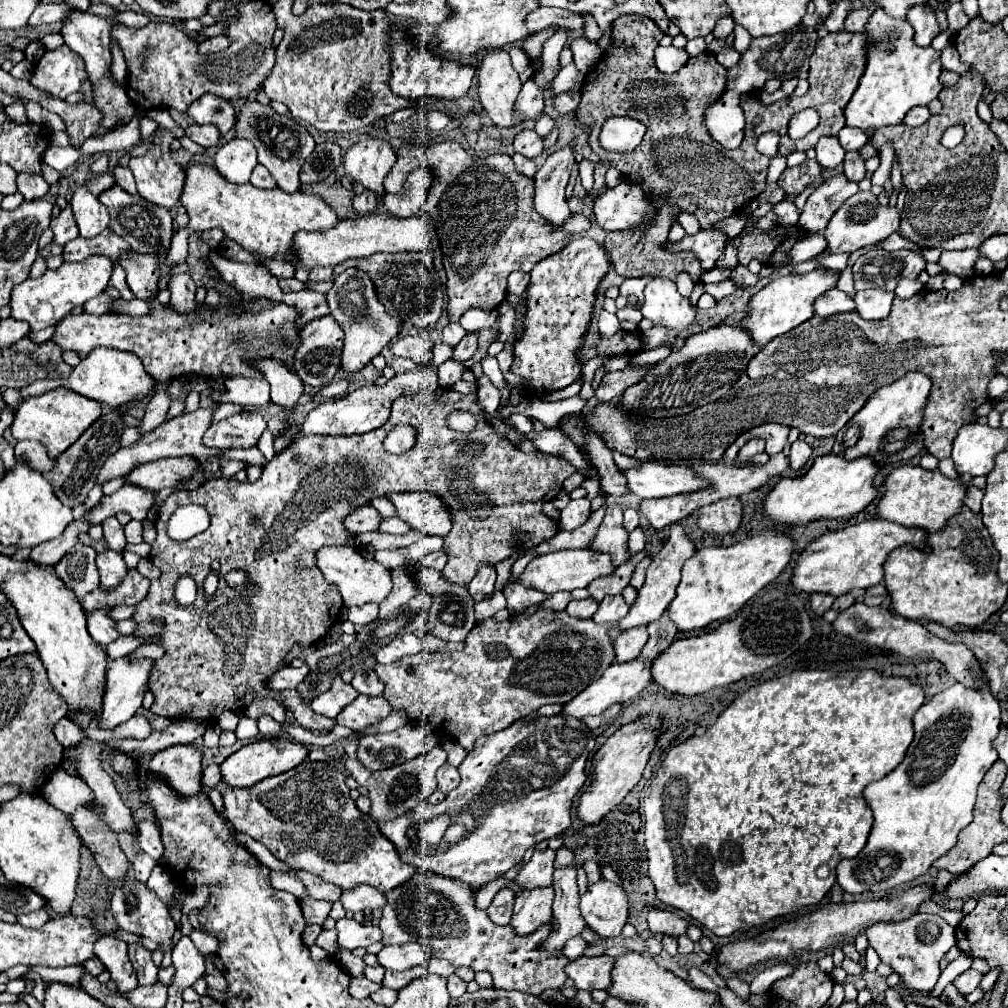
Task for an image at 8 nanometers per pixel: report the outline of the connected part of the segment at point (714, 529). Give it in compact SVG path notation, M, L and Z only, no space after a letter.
M737 497L719 499L717 503L705 505L697 513L697 525L715 535L727 535L739 529L743 519L743 505Z

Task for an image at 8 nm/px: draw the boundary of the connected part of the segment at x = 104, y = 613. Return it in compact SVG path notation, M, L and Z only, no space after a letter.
M101 607L87 613L87 631L101 647L109 645L119 637L119 631L115 629L115 619L109 617L109 611L113 607Z

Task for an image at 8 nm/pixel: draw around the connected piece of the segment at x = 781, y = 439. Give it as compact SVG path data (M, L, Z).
M765 423L761 427L757 427L757 431L761 431L761 437L767 441L767 455L775 455L781 453L785 443L787 443L787 433L789 429L785 425L777 425L777 423Z

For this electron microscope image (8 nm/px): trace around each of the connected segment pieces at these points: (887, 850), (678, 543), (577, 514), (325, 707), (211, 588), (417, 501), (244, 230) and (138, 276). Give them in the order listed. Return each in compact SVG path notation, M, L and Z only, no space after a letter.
M953 685L941 691L919 707L913 717L913 725L915 739L897 769L885 775L881 781L873 781L863 789L863 797L873 811L875 823L863 851L855 859L841 861L837 865L837 883L847 893L885 895L889 893L889 889L923 875L935 859L943 857L957 843L959 831L973 821L977 787L989 767L997 761L997 751L991 743L999 733L1001 711L997 699L991 695L987 685L981 691L963 685Z
M675 523L669 527L669 539L665 541L663 549L653 557L651 565L647 567L647 581L645 585L639 589L639 597L635 601L635 605L629 609L627 617L623 617L619 621L619 629L625 631L625 629L631 629L631 627L637 627L637 625L649 625L651 621L659 619L661 613L669 607L669 603L673 601L673 595L677 591L677 583L681 579L681 567L683 563L695 553L695 543L685 535L683 531L683 525L681 523Z
M577 499L577 501L569 501L569 505L561 511L561 519L559 519L559 529L565 529L567 525L579 527L587 521L587 517L591 515L591 501L585 499Z
M335 677L331 689L323 695L319 695L317 699L313 699L311 703L311 709L317 713L317 715L325 715L329 719L335 719L341 709L345 709L359 693L349 685L349 683L343 683L341 677Z
M213 563L213 573L203 583L203 591L205 591L207 601L215 599L215 591L217 591L217 569L219 569L219 563Z
M393 493L389 495L391 503L397 509L397 515L409 523L413 529L421 531L423 535L437 535L445 537L453 523L449 509L437 495L429 493Z
M193 165L187 169L189 181L181 195L181 203L189 213L189 225L183 231L177 231L171 239L169 254L165 265L172 266L186 262L188 255L188 238L193 231L207 231L219 227L225 231L225 237L243 245L249 253L257 253L263 259L277 259L285 263L295 261L293 237L297 231L325 231L339 223L337 213L317 195L309 195L303 191L285 193L279 187L261 191L251 183L245 185L229 185L229 181L221 179L215 169L205 165Z
M125 253L119 259L121 267L127 271L127 285L137 299L151 301L157 295L159 285L159 263L153 255L139 255L139 253Z

